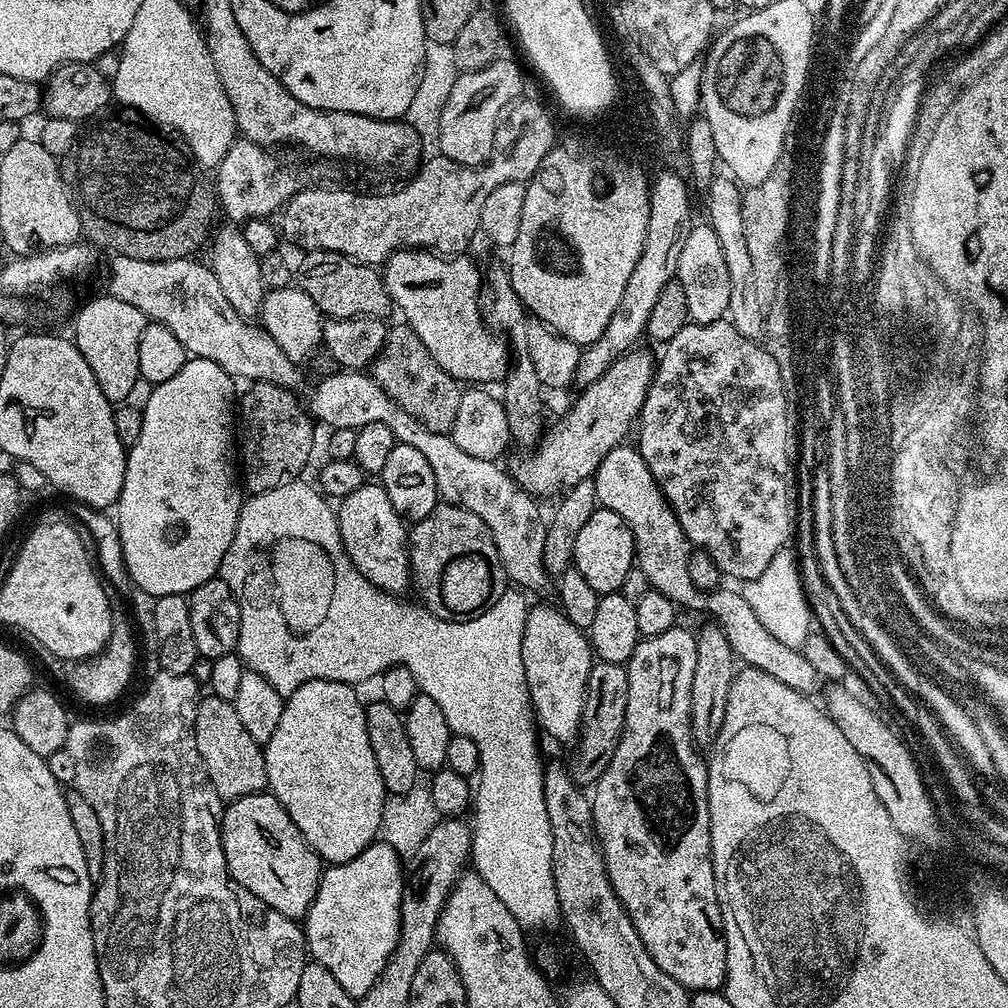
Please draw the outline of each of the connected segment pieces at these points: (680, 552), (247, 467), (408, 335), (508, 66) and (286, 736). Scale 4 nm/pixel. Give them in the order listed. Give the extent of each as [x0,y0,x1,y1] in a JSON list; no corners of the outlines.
[[596,442,708,613],[238,382,314,494],[370,323,461,433],[439,58,524,166],[263,680,386,865]]

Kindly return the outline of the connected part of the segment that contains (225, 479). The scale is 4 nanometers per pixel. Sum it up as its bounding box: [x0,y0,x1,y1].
[114,357,242,597]

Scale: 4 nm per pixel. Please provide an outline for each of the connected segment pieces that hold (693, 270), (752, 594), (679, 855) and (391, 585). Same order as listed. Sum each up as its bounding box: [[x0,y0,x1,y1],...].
[[676,222,731,324],[742,550,814,649],[591,626,726,992],[335,482,412,594]]

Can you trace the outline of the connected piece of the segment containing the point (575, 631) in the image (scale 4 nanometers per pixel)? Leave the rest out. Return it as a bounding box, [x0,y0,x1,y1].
[522,602,594,742]

